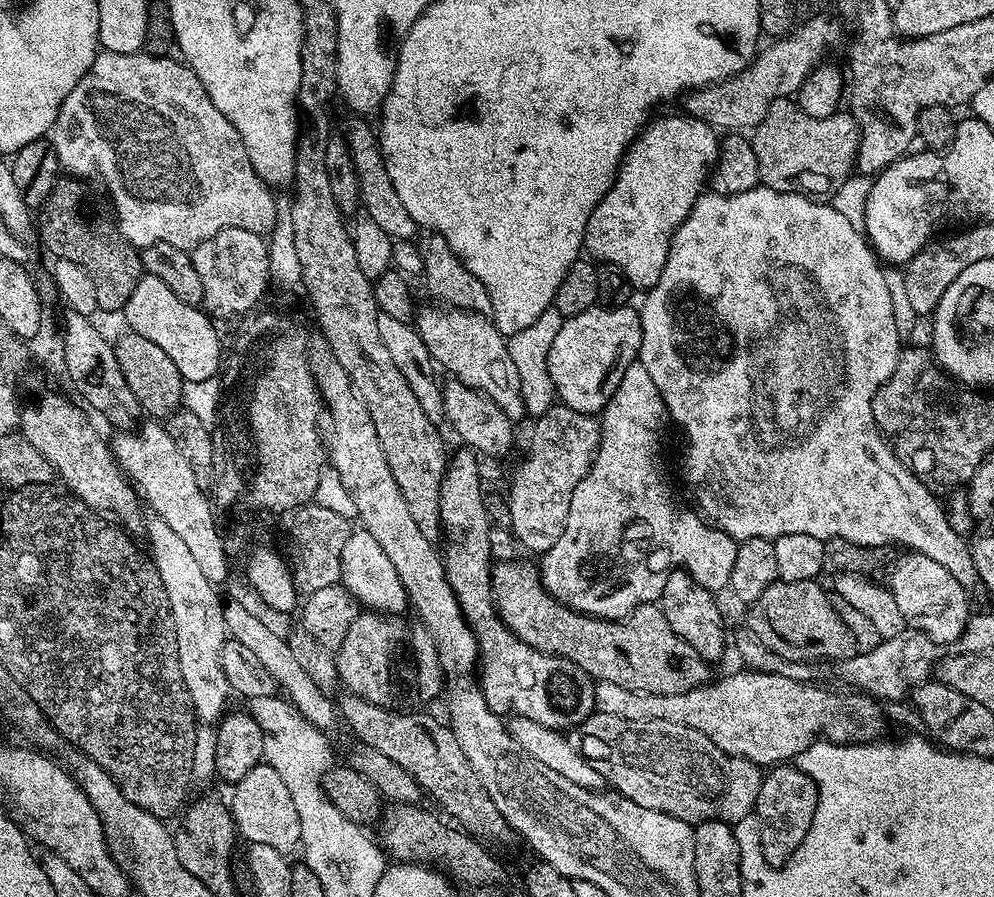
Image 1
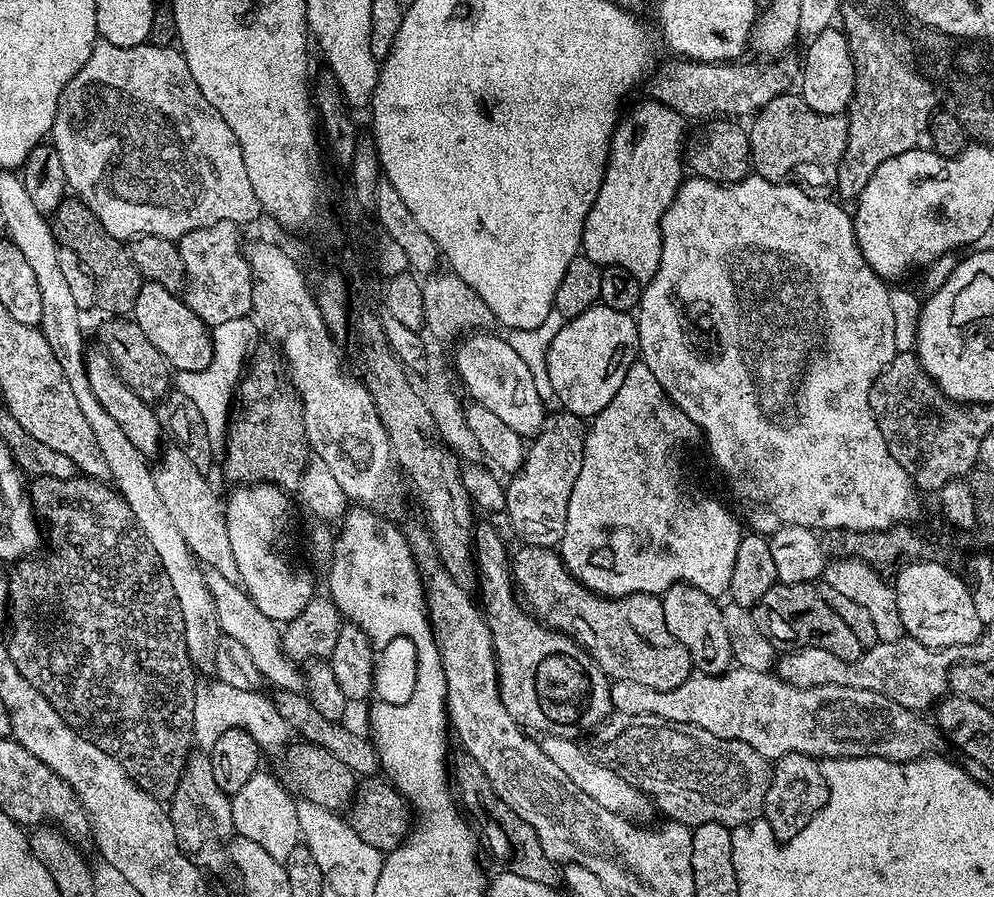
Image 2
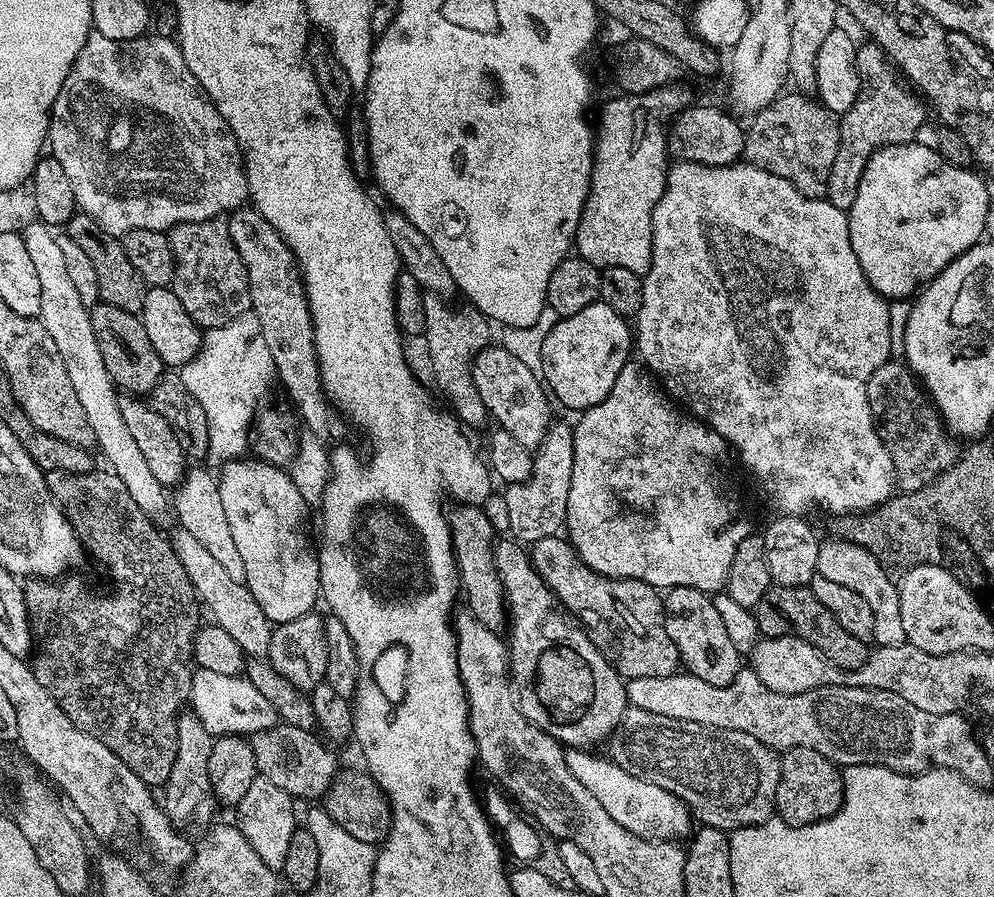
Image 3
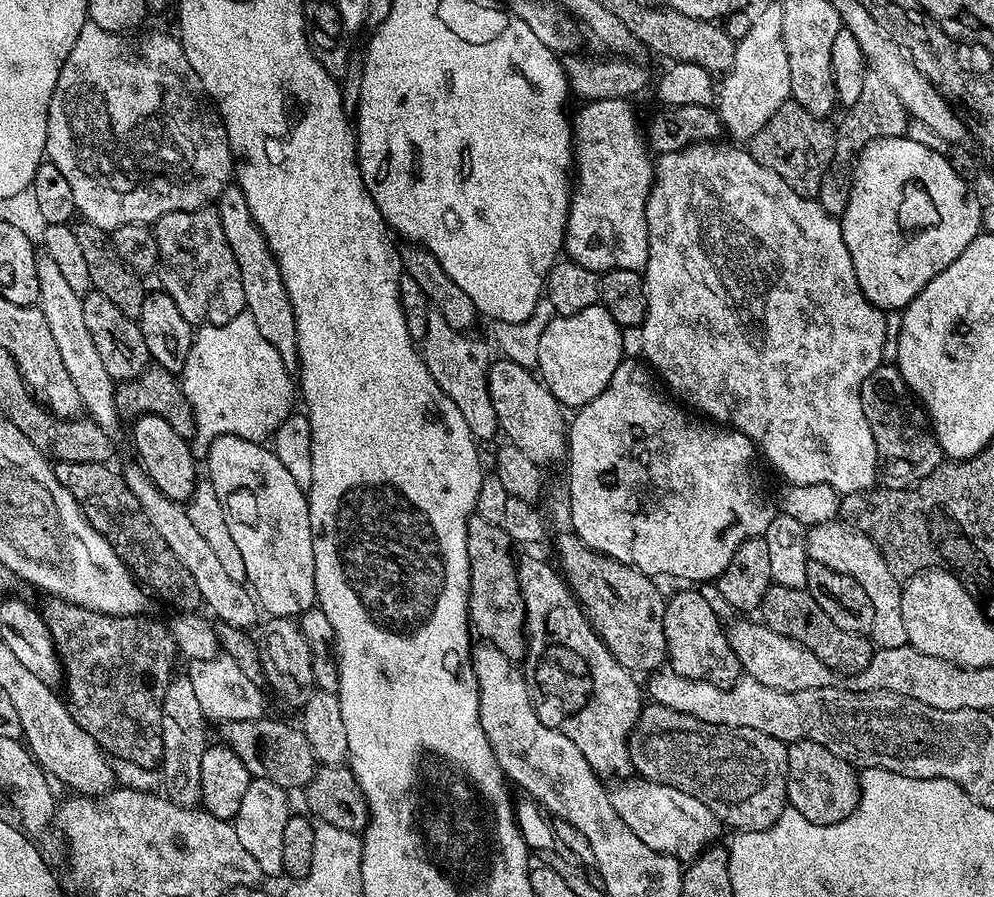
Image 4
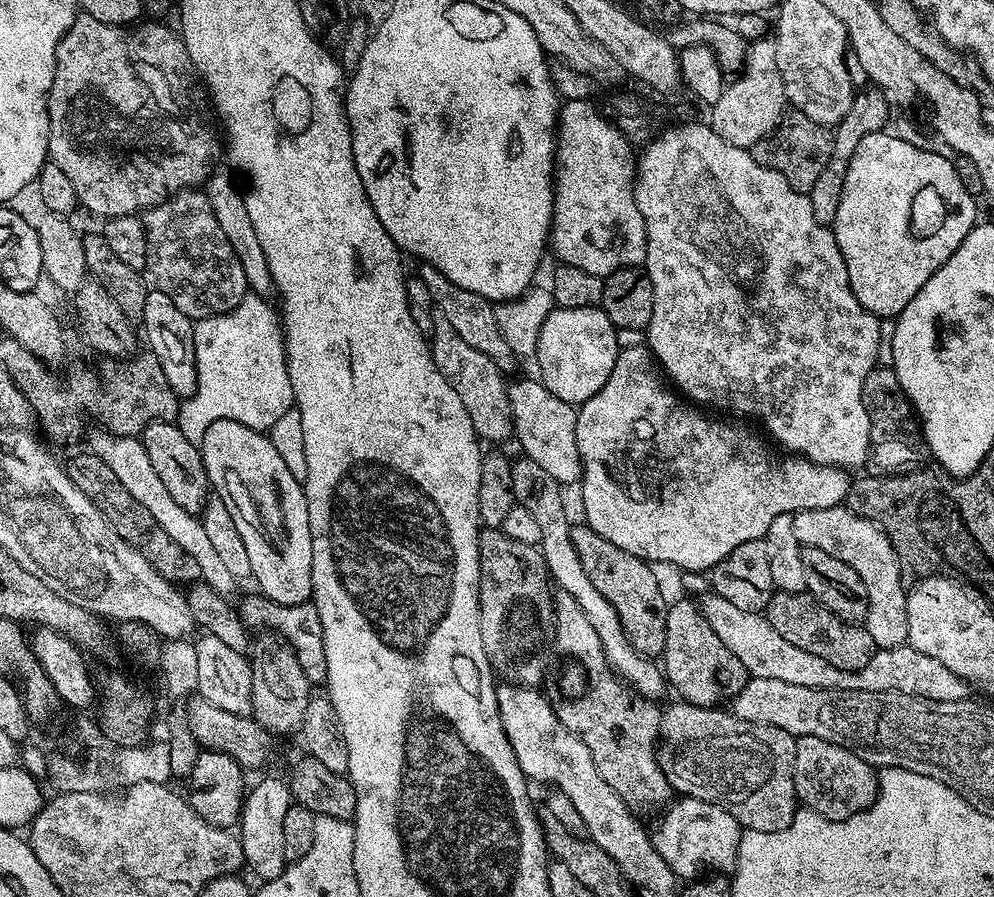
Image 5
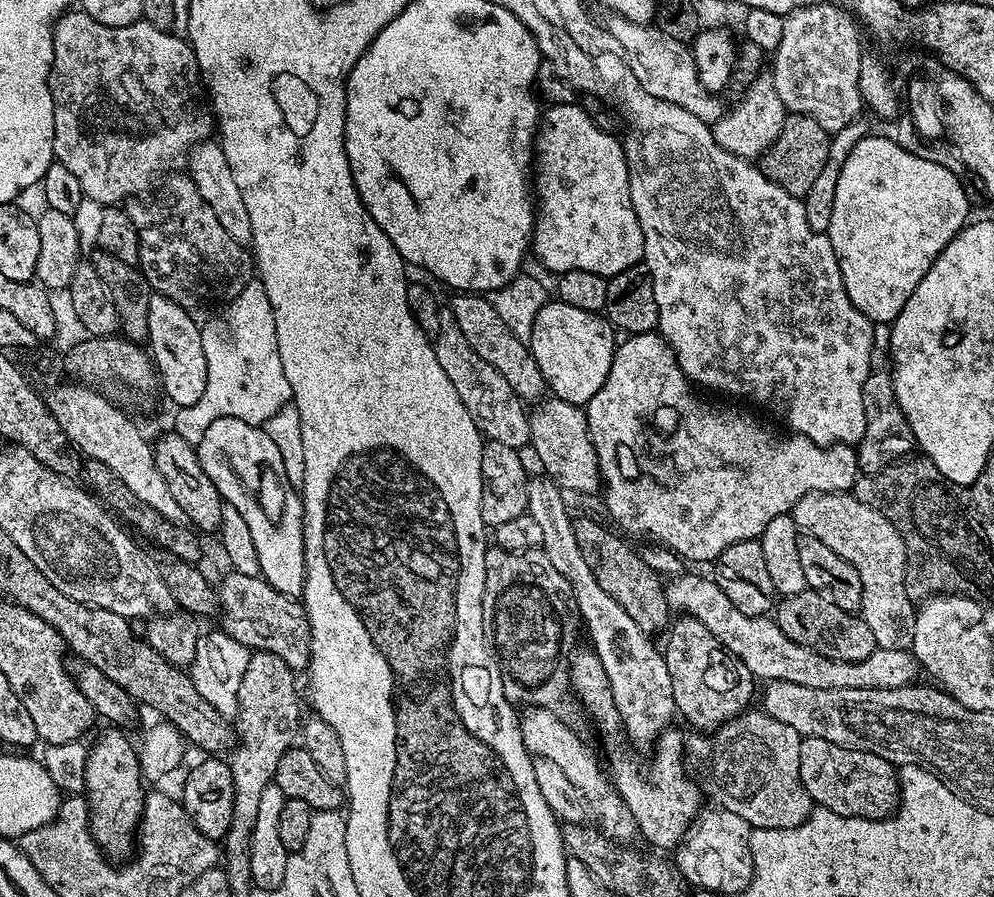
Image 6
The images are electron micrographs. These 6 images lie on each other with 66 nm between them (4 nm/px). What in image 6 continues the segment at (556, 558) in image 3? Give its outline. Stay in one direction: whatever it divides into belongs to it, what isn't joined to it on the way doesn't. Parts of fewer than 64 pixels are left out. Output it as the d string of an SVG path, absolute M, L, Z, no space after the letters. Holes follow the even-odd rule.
M577 515L572 521L574 538L578 538L578 546L582 550L582 558L586 558L586 566L594 578L598 578L598 586L638 622L642 631L649 634L663 633L670 624L670 605L666 591L665 581L660 581L660 576L627 544L629 541L623 535L617 534L611 527L599 524L588 516Z

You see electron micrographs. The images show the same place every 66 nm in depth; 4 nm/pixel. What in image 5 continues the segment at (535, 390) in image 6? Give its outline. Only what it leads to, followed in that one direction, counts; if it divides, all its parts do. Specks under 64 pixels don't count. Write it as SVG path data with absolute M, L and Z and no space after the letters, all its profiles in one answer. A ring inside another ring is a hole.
M421 263L418 278L426 282L426 290L430 290L430 298L436 305L439 315L446 317L450 326L458 330L458 338L466 342L469 346L474 346L474 350L482 350L490 362L494 362L500 367L501 372L511 374L518 364L518 358L512 352L506 338L502 338L502 330L498 330L496 321L496 309L493 301L482 298L470 290L456 288L450 278L446 278L438 269L429 264Z

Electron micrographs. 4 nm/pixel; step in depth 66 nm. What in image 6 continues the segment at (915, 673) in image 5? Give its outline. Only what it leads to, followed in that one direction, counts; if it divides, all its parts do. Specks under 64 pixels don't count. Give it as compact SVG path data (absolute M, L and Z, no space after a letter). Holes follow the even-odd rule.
M680 576L666 588L669 605L677 608L677 613L698 618L718 642L734 654L748 669L753 677L761 681L781 680L802 686L814 686L818 690L878 690L879 688L907 688L917 683L916 675L922 669L916 657L908 650L886 650L877 648L870 658L858 662L846 662L824 656L814 648L794 642L782 634L775 619L768 616L747 616L722 594L715 579L704 576Z

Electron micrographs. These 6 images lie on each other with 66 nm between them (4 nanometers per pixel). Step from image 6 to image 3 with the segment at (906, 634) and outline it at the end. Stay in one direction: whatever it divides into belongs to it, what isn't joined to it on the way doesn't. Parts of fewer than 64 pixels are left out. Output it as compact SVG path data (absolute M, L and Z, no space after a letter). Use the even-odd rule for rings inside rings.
M839 538L825 539L818 550L818 575L822 578L830 578L830 582L839 582L859 594L870 610L874 610L874 634L872 640L879 647L898 646L905 643L902 630L902 606L900 605L900 589L895 579L891 580L889 569L880 563L870 550L866 550L860 544Z

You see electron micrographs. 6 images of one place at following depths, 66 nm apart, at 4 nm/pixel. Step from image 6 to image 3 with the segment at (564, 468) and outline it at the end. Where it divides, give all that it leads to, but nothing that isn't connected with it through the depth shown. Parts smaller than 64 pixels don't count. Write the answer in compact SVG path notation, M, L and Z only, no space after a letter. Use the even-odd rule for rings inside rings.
M503 346L483 348L472 362L472 373L489 417L493 421L496 419L503 431L514 434L515 440L522 442L522 446L530 450L539 448L546 438L548 428L554 422L553 405L541 377L535 376L519 358L514 358L514 354L510 354L510 350Z

